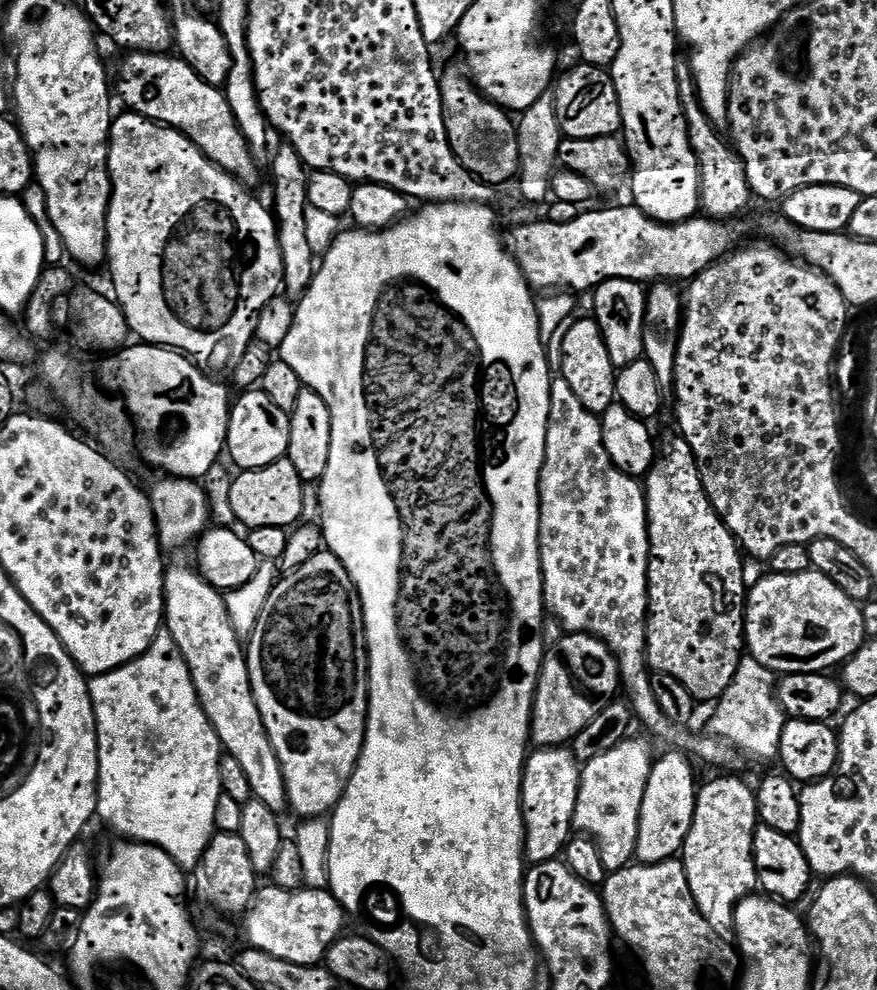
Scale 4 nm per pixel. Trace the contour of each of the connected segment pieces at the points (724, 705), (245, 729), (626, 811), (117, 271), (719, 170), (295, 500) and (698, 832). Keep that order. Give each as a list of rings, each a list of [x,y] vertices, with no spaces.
[[[749,656],[741,659],[734,682],[715,705],[711,733],[726,738],[747,757],[775,759],[780,752],[782,730],[788,721],[787,713],[776,697],[777,682],[777,675],[756,659]]]
[[[176,564],[164,573],[164,624],[166,630],[174,638],[178,650],[182,650],[182,658],[186,658],[186,666],[190,666],[190,678],[194,678],[194,690],[200,699],[206,718],[214,726],[220,739],[221,749],[227,755],[238,758],[246,779],[250,782],[253,797],[277,814],[288,808],[286,782],[282,774],[282,766],[278,762],[278,754],[268,737],[266,726],[262,722],[262,714],[258,710],[258,702],[252,693],[252,683],[248,673],[248,658],[242,637],[234,630],[230,622],[230,614],[226,610],[226,602],[221,589],[208,584],[195,567],[187,568],[184,564]]]
[[[624,739],[621,744],[614,746],[614,750],[606,750],[606,754],[598,754],[598,758],[583,765],[574,806],[575,831],[589,836],[600,847],[602,862],[608,873],[617,872],[633,863],[642,798],[646,794],[646,782],[654,763],[653,745],[647,739],[632,739]]]
[[[124,110],[113,119],[108,146],[108,175],[112,177],[112,196],[108,199],[108,255],[106,269],[112,275],[115,301],[120,305],[129,323],[131,335],[146,344],[161,344],[163,348],[175,348],[209,374],[232,368],[254,344],[256,315],[281,291],[284,282],[282,250],[276,233],[276,217],[260,200],[251,196],[249,189],[224,172],[198,145],[176,129],[147,120],[137,112]]]
[[[687,59],[676,61],[676,78],[678,80],[678,94],[684,107],[684,117],[690,138],[690,150],[694,150],[700,171],[700,207],[712,218],[736,218],[748,208],[748,203],[754,200],[752,188],[746,178],[746,170],[736,149],[727,139],[720,137],[717,125],[710,122],[710,118],[702,110],[700,99],[696,97],[696,83],[692,73],[692,65]]]
[[[286,458],[265,468],[250,468],[239,473],[240,477],[228,488],[228,504],[232,512],[245,524],[245,529],[278,526],[291,529],[301,523],[304,512],[305,481]]]
[[[720,774],[709,784],[701,783],[696,794],[694,822],[682,853],[682,863],[686,870],[686,882],[690,882],[690,894],[702,918],[710,924],[716,935],[728,938],[736,926],[736,908],[747,896],[753,895],[758,888],[758,874],[754,854],[754,834],[758,827],[756,815],[756,793],[753,785],[739,780],[736,774]]]

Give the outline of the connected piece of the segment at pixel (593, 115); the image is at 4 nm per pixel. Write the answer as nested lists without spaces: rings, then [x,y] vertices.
[[[583,62],[577,65],[577,68],[570,69],[554,84],[557,120],[560,123],[561,133],[569,140],[616,136],[621,131],[622,110],[611,71]]]

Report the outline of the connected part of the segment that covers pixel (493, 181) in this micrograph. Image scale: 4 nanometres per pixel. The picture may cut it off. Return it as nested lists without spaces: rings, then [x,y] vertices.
[[[452,68],[448,73],[439,77],[440,93],[442,94],[442,106],[444,107],[444,121],[446,122],[446,134],[450,146],[454,150],[456,160],[462,162],[465,170],[482,181],[483,184],[501,186],[507,180],[515,181],[520,171],[519,160],[519,138],[517,136],[517,125],[513,117],[499,104],[488,99],[471,79],[463,71]]]

